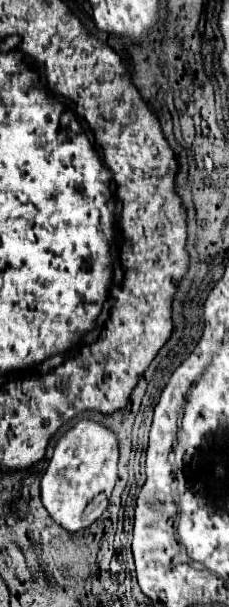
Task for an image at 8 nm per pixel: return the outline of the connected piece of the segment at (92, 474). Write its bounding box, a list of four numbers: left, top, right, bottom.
[41,419,119,533]

